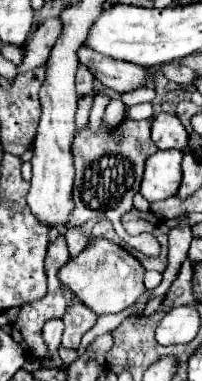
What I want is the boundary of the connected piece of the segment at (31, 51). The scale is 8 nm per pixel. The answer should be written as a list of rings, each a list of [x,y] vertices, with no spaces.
[[[58,17],[46,19],[36,29],[32,39],[24,45],[24,61],[18,67],[18,71],[26,73],[43,65],[50,55],[50,49],[54,47],[54,41],[60,37],[60,31],[62,31],[62,21]]]

